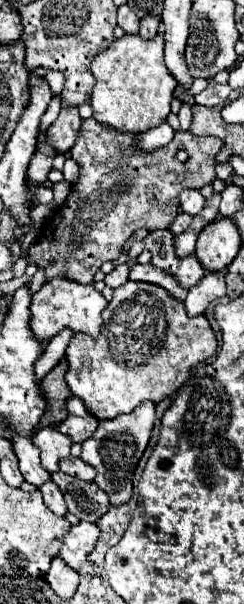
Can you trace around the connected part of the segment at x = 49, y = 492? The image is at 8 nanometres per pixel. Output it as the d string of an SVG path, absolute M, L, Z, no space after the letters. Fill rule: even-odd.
M48 480L40 492L44 494L44 504L56 514L56 516L64 516L66 514L66 504L64 504L64 498L62 498L62 492L60 488L56 486L54 480Z

